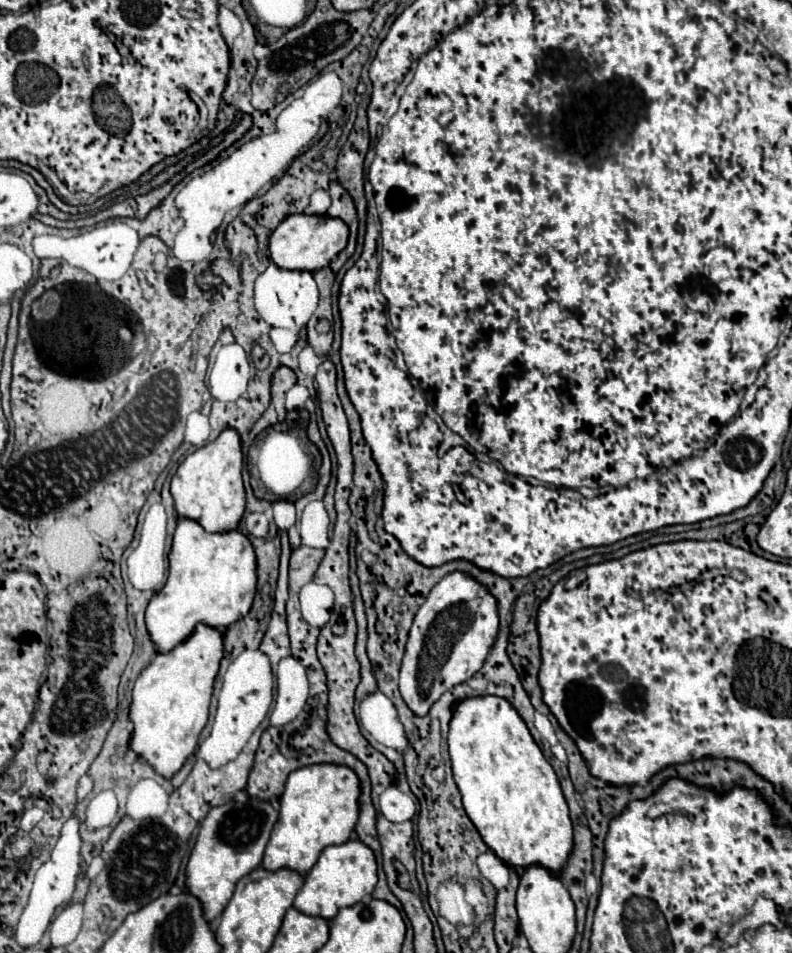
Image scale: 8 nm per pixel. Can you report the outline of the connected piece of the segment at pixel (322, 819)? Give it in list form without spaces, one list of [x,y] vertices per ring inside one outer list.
[[[314,764],[294,770],[280,798],[280,816],[266,846],[262,866],[266,870],[290,868],[308,874],[326,846],[342,844],[350,838],[358,820],[360,792],[358,776],[348,766]]]

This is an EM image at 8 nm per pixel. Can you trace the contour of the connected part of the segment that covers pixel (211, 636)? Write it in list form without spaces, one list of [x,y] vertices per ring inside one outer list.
[[[198,624],[196,630],[178,646],[174,646],[170,652],[158,652],[154,662],[138,676],[132,692],[132,706],[130,706],[130,720],[134,722],[134,732],[130,740],[130,748],[138,754],[144,756],[146,762],[164,778],[172,778],[186,758],[194,752],[198,744],[198,736],[202,728],[208,722],[208,708],[210,708],[210,698],[212,698],[212,686],[214,678],[218,674],[218,666],[224,654],[224,636],[220,630]]]

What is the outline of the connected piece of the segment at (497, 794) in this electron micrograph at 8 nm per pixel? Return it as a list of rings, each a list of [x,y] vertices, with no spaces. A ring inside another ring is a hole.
[[[496,696],[462,700],[456,706],[450,722],[448,746],[454,780],[460,788],[464,810],[480,832],[484,844],[508,866],[526,868],[538,862],[538,866],[546,866],[546,870],[554,870],[554,874],[560,874],[562,866],[566,866],[566,858],[570,858],[570,846],[574,846],[568,804],[564,800],[554,768],[544,758],[524,720],[510,706],[510,702]]]

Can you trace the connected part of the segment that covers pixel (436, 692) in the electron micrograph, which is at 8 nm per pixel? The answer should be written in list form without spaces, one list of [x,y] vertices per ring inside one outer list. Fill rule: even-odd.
[[[462,572],[444,576],[420,606],[408,634],[400,668],[402,698],[408,708],[424,716],[452,686],[472,678],[484,664],[498,632],[498,612],[492,594]]]

